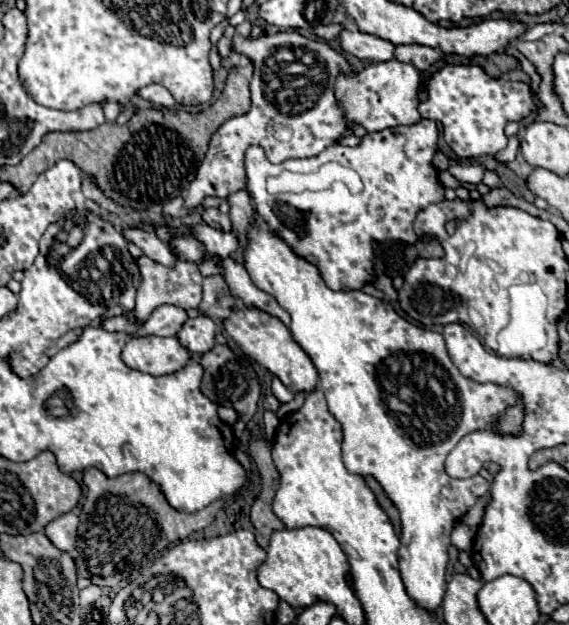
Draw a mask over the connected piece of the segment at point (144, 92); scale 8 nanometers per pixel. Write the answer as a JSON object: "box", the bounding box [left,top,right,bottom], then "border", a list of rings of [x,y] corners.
{"box":[139,83,175,109],"border":[[[157,83],[143,87],[143,89],[139,91],[139,95],[141,95],[143,99],[147,99],[153,107],[167,107],[167,109],[175,107],[173,95],[171,95],[163,85],[157,85]]]}

